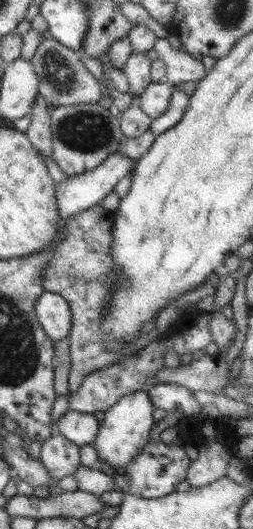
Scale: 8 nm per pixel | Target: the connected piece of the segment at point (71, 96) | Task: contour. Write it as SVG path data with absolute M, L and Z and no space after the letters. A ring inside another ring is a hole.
M47 38L38 45L31 60L40 82L38 93L42 95L51 108L77 103L99 103L103 97L101 84L81 62L80 54L74 49L61 45L55 38Z

